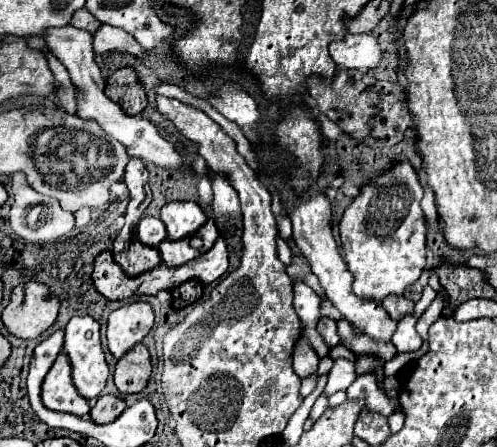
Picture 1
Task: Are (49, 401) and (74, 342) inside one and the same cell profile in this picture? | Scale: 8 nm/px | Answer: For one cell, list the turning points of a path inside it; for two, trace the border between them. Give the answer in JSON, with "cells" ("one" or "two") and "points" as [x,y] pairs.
{"cells":"two","points":[[63,350],[64,354],[69,358],[69,361],[71,362],[72,378],[76,390],[83,397],[85,397],[85,399],[88,399],[92,403]]}

